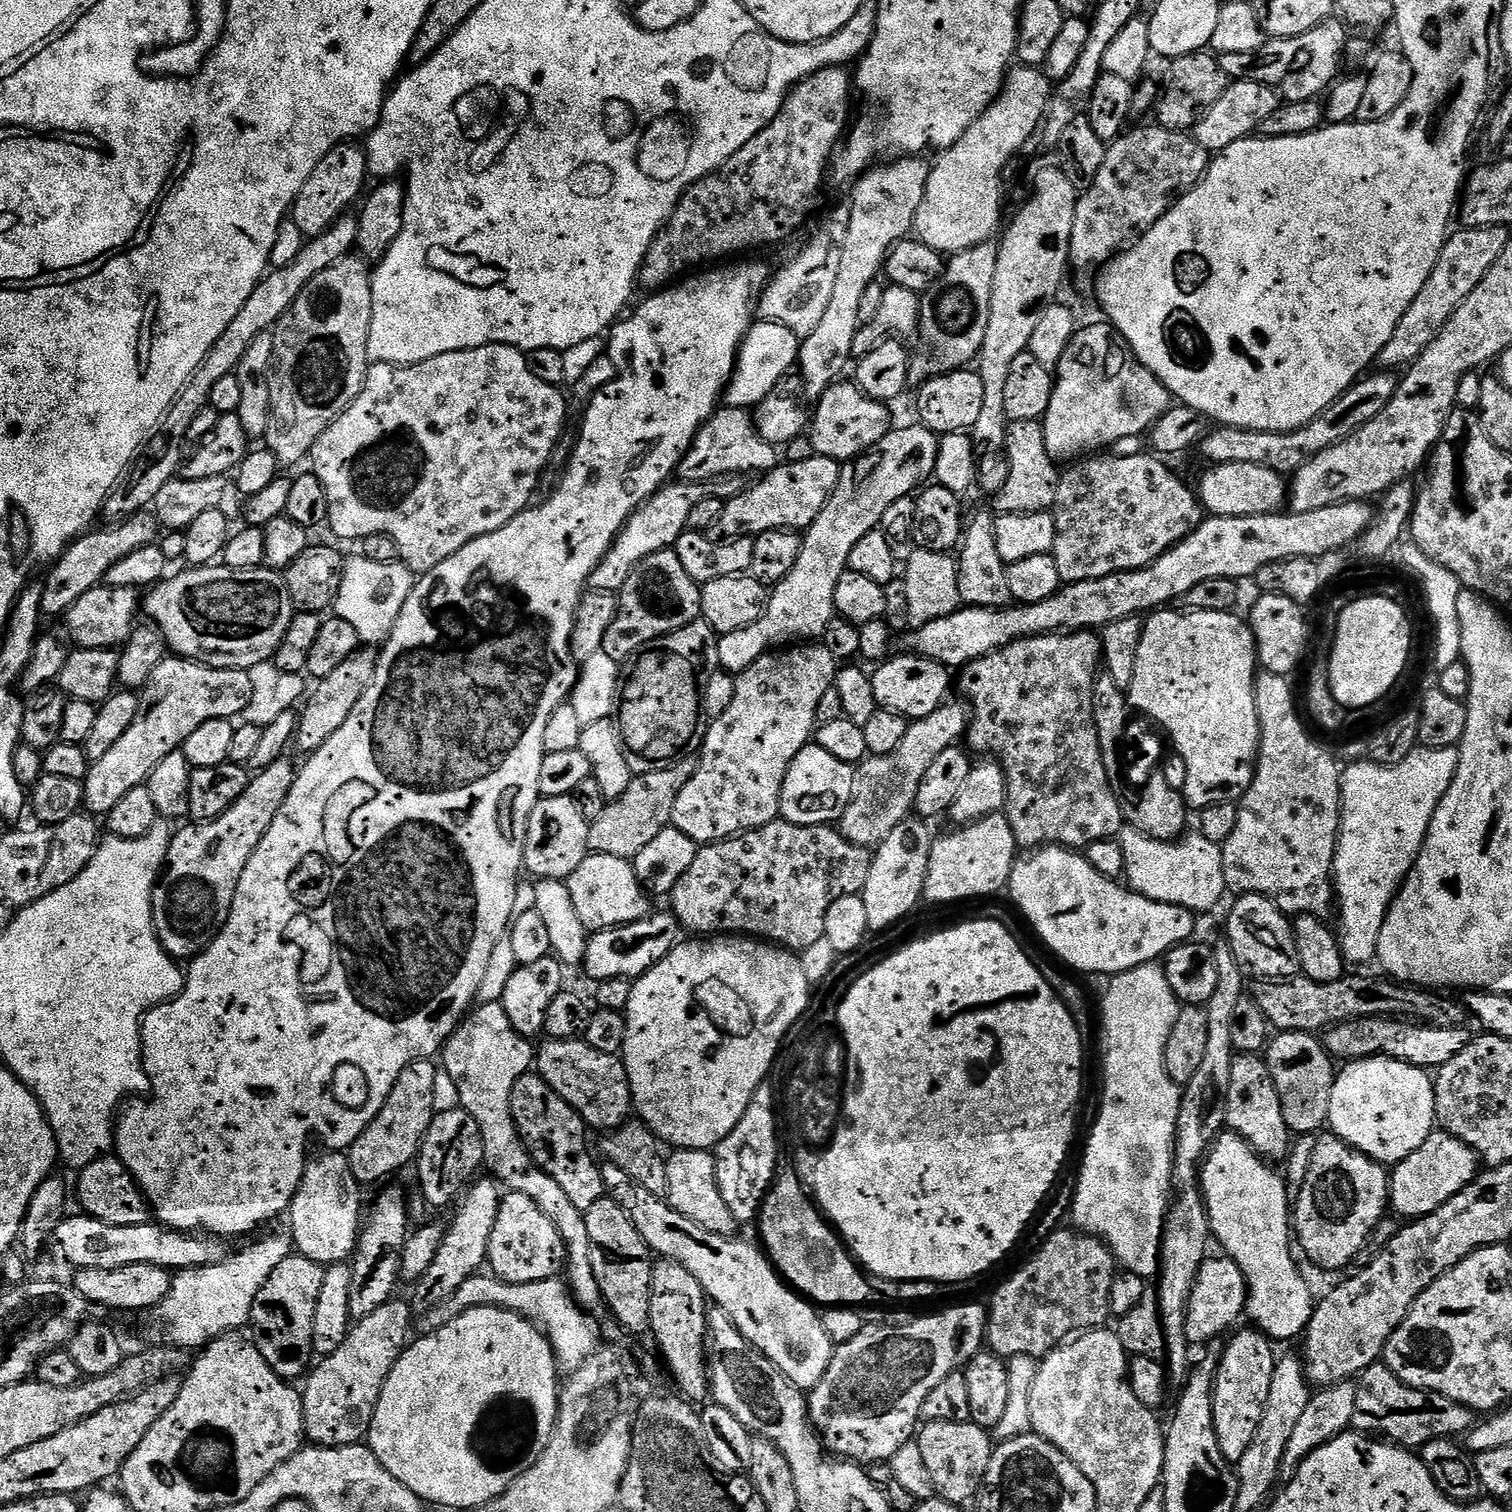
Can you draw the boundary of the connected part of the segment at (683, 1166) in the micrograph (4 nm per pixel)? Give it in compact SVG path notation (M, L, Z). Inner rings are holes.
M682 1148L673 1151L666 1159L666 1186L668 1204L678 1210L678 1214L686 1214L690 1222L698 1222L698 1226L706 1226L706 1230L714 1230L714 1234L730 1237L737 1235L738 1222L734 1214L730 1214L726 1198L722 1198L716 1173L716 1157L709 1149Z

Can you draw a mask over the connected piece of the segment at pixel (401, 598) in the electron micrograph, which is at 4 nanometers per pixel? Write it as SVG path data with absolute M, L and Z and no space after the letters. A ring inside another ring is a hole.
M356 554L353 560L351 557L345 563L342 586L338 590L334 605L335 615L350 622L350 626L358 630L361 645L381 645L387 641L392 627L396 625L398 614L402 614L402 606L406 606L406 598L410 598L413 583L414 573L407 564L370 562L370 558Z

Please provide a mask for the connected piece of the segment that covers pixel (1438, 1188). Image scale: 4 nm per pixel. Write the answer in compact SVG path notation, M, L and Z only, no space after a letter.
M1434 1130L1428 1135L1428 1141L1418 1150L1414 1150L1414 1154L1410 1154L1410 1158L1406 1158L1401 1164L1395 1165L1390 1172L1390 1208L1394 1213L1400 1216L1408 1216L1404 1218L1419 1218L1430 1214L1434 1210L1438 1210L1438 1206L1442 1206L1446 1202L1450 1202L1450 1198L1454 1198L1454 1194L1458 1194L1458 1190L1462 1190L1466 1186L1470 1186L1470 1182L1475 1180L1481 1171L1482 1164L1478 1159L1476 1151L1470 1146L1466 1146L1458 1138L1454 1138L1448 1132L1443 1130Z

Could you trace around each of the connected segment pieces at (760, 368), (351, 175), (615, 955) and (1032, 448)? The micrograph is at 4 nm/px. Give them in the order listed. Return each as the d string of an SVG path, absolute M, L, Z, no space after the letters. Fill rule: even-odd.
M756 322L753 323L752 329L748 331L747 336L744 338L744 343L740 345L740 354L736 357L736 369L732 371L732 380L728 384L728 387L726 389L726 404L727 407L730 408L746 408L749 410L755 409L757 404L761 404L766 397L773 395L777 391L776 388L780 384L780 379L783 378L784 375L787 374L788 371L793 371L794 365L797 363L798 357L800 355L800 346L801 346L802 340L801 337L797 336L795 332L792 331L791 328L787 328L784 324L774 324L771 322Z
M352 142L335 144L330 154L318 162L314 174L306 178L306 186L302 186L290 213L290 219L298 226L298 230L302 230L304 237L321 236L337 218L351 209L348 207L352 203L355 205L361 199L365 191L364 183L370 180L370 173L367 151L363 147L355 148L356 146Z
M670 910L655 912L642 917L638 922L630 922L619 928L602 928L589 935L582 971L592 982L610 978L635 981L637 976L646 974L658 962L662 962L662 958L666 958L670 950L674 950L676 945L681 943L680 919Z
M1041 421L1011 422L1008 425L1009 478L994 497L995 511L1006 514L1046 512L1056 507L1061 469L1046 450L1046 434Z

